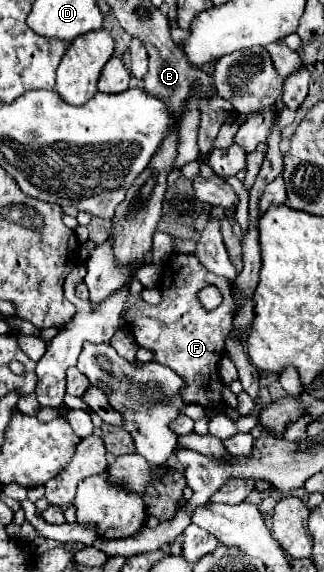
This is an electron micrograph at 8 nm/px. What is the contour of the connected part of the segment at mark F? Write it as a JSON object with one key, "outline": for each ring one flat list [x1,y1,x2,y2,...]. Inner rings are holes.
{"outline":[[175,252,169,256,169,260,163,266,159,292,161,292,161,302,157,306,139,300,131,304,129,310,125,312,125,320,131,326,131,334,135,336,135,342,141,348,153,352,153,362,169,366,173,372,177,372,183,378,185,388,181,390,181,398,185,404,199,404,203,408,211,406,213,402,219,404,223,382,219,378,217,366,219,360,223,358,225,340,227,334,231,332,233,314,235,314,233,296,227,278,219,278,208,272,195,254],[207,284,217,286,223,294,223,304,211,312,205,310,197,300,197,292]]}

